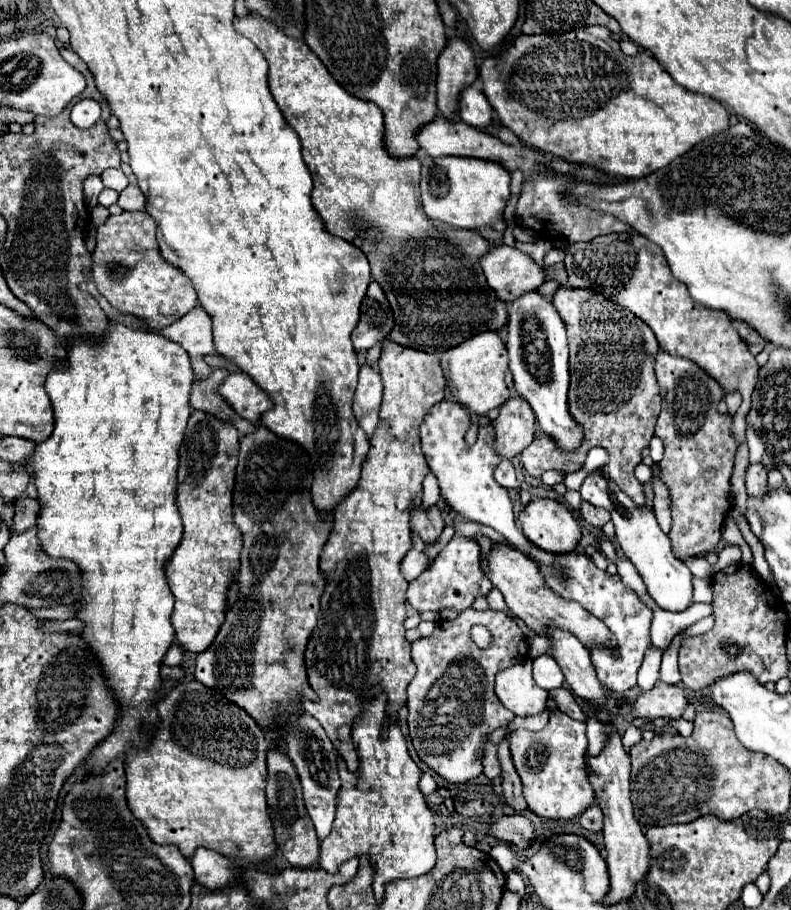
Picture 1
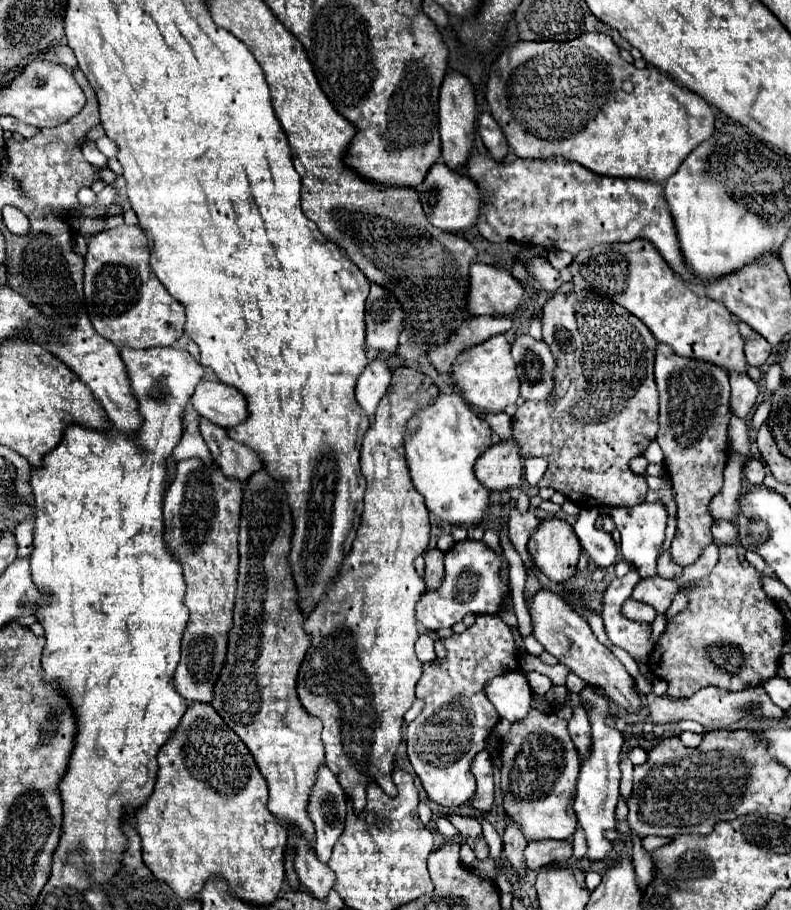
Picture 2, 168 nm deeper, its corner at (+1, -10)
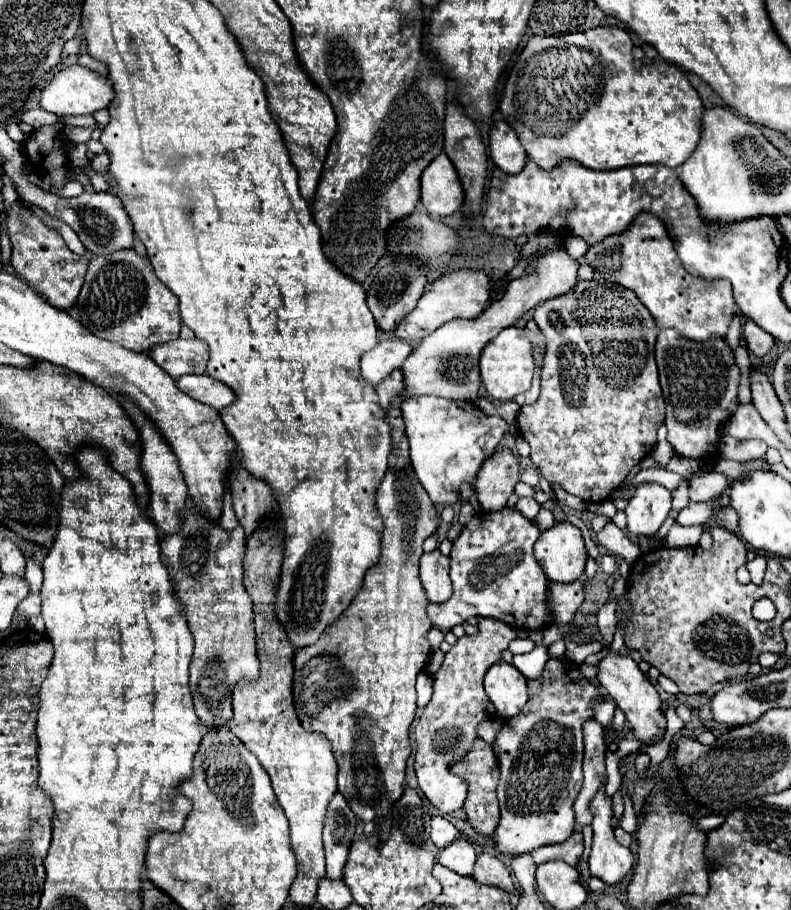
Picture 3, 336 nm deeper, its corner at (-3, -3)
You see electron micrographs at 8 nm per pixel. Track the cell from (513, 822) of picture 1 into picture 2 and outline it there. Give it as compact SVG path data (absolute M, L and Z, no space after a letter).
M533 841L525 847L527 869L541 869L551 863L565 863L571 857L567 841Z

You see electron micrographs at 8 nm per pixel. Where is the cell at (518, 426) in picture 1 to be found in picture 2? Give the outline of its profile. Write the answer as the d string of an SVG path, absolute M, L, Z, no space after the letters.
M511 437L507 441L499 441L485 451L475 463L477 479L489 487L497 489L513 489L523 483L523 457L519 453L519 443Z

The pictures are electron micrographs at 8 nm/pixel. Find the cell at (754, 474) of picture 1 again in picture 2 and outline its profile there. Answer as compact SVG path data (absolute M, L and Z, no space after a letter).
M747 459L745 467L743 467L743 475L751 485L761 485L763 477L765 477L765 463L757 461L757 459Z

